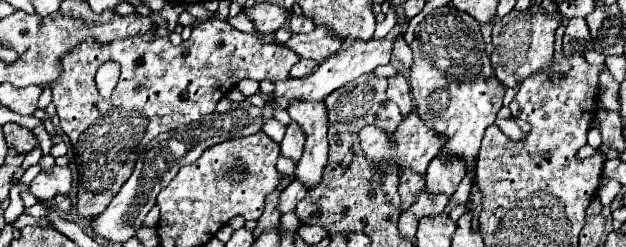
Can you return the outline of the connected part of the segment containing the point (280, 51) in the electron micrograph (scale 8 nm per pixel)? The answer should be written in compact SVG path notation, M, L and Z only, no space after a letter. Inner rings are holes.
M219 17L193 25L191 37L177 47L171 45L169 37L153 37L151 29L145 37L131 37L129 41L113 41L109 45L85 41L79 49L67 53L63 57L61 77L55 85L51 85L53 105L57 107L61 129L69 135L77 153L97 153L97 149L125 153L121 169L113 173L113 181L109 181L101 193L79 189L79 215L97 217L107 209L111 201L105 201L105 197L119 193L123 183L129 179L139 153L153 137L213 113L215 105L237 85L239 79L269 79L273 83L289 79L289 71L297 61L299 57L285 45L263 45L257 37L237 31ZM109 59L121 65L121 77L111 99L105 101L95 87L95 71Z

